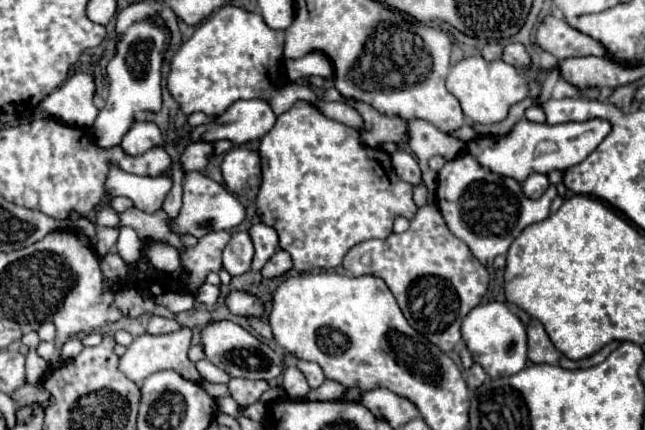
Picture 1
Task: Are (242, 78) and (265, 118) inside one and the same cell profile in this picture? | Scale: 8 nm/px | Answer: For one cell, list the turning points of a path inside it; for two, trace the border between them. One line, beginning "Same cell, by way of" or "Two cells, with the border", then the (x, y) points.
Two cells, with the border (216, 116), (225, 113), (233, 103), (249, 99), (268, 101), (268, 104), (271, 104), (273, 111), (278, 116)

